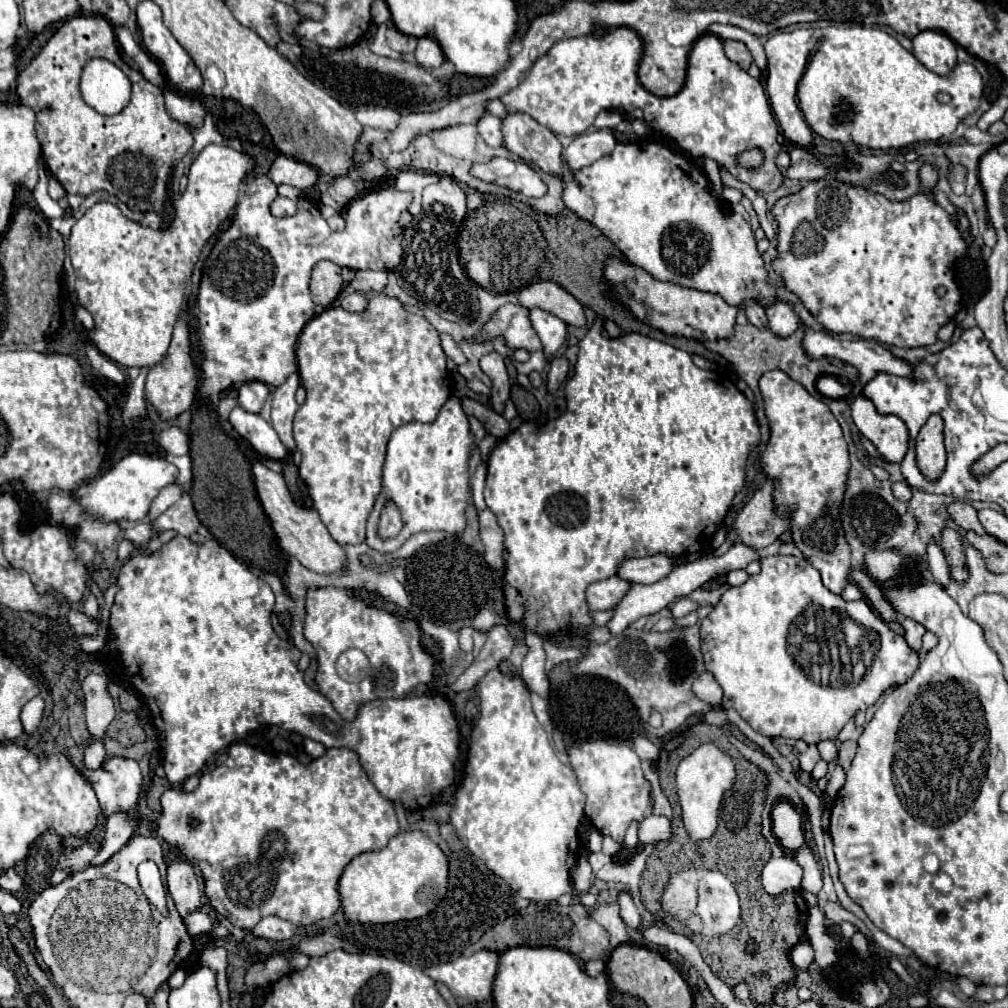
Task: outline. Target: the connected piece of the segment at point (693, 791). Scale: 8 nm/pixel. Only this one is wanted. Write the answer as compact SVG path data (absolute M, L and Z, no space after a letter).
M703 744L693 754L681 760L677 768L677 794L683 810L683 824L691 838L705 840L717 828L717 812L723 794L735 782L735 766L731 758L721 752L715 744Z

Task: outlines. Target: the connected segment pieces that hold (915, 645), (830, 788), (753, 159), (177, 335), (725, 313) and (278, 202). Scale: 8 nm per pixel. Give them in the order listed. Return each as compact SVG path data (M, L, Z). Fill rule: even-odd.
M903 618L901 620L901 626L905 628L905 640L907 644L913 648L913 650L921 650L921 638L923 634L927 632L919 622L915 620L909 620L909 618Z
M837 764L831 772L829 772L829 784L827 784L827 796L835 798L837 792L841 790L841 786L845 784L845 770Z
M749 150L749 152L743 152L743 154L739 156L739 164L741 164L741 166L747 166L747 168L759 166L761 162L763 162L763 152L761 152L761 150Z
M189 310L181 312L177 324L175 324L175 332L173 332L173 340L169 346L167 356L163 358L161 364L153 366L147 374L147 384L145 384L145 398L147 402L161 414L161 418L169 420L179 416L181 412L189 410L195 396L197 396L199 378L195 363L191 357L191 348L189 343Z
M609 258L605 262L605 278L613 286L611 294L617 300L621 300L625 306L629 306L629 310L639 320L667 334L679 334L695 340L717 340L717 338L729 338L733 334L735 316L739 308L725 304L721 296L713 296L709 292L697 292L669 282L659 282L653 276L649 276L645 270L621 262L617 258Z
M277 196L275 202L271 204L271 212L273 212L273 216L293 216L297 212L297 204L289 198Z

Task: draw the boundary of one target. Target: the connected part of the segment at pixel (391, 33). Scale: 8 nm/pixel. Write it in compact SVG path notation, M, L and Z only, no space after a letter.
M389 26L385 36L387 36L387 44L389 44L393 50L397 50L397 52L415 52L417 38L407 36L407 34L401 34L395 26Z

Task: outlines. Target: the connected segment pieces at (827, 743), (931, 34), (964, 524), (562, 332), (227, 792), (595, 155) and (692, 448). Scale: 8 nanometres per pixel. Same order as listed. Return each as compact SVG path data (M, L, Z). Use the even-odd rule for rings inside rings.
M823 740L823 742L817 744L817 748L819 748L819 754L821 754L821 758L823 758L825 762L837 760L837 746L835 746L833 740Z
M925 30L913 38L915 58L931 72L947 76L957 66L957 46L941 32Z
M955 502L951 504L949 508L949 514L953 518L953 522L957 526L961 526L963 530L973 530L975 534L985 534L985 528L981 526L981 522L977 520L977 510L971 506L971 504L965 504L965 502Z
M539 308L531 310L531 324L535 328L535 332L541 338L543 344L543 352L547 356L553 356L565 342L567 336L567 324L563 320L559 320L557 316L543 312Z
M233 744L229 748L229 758L217 766L213 772L205 772L201 776L201 782L197 786L195 792L191 794L183 794L179 792L177 788L175 790L167 790L161 798L161 814L155 822L155 832L157 836L161 836L163 840L167 840L171 846L179 848L183 852L183 856L193 862L201 872L203 872L203 878L205 878L205 894L209 898L209 904L221 914L225 916L233 926L239 926L243 930L251 930L259 918L265 918L265 916L279 916L283 920L289 920L293 922L295 926L299 928L307 928L315 922L321 922L321 920L327 920L331 918L339 906L341 906L341 898L337 894L337 880L343 872L343 868L359 854L363 852L369 852L369 850L381 850L385 848L385 844L399 834L399 822L397 822L397 816L395 816L395 810L391 808L391 802L387 798L383 798L375 786L369 782L365 770L361 768L361 762L359 762L359 756L357 752L349 750L349 748L327 748L325 754L321 758L315 758L311 760L311 764L301 764L299 760L287 760L287 754L271 754L271 752L263 752L259 748L253 748L249 744ZM191 818L197 818L199 820L199 826L197 828L191 828L189 826L189 820Z
M595 130L575 136L571 146L563 150L563 158L573 170L581 170L593 162L597 162L601 156L609 156L615 148L615 138L609 130Z
M597 316L595 324L587 330L585 338L581 340L579 344L579 358L575 362L575 374L567 380L565 384L565 392L567 392L567 409L563 416L559 416L557 420L550 420L543 426L543 428L537 428L533 422L525 422L521 424L515 432L511 432L505 440L501 440L495 450L491 452L489 456L489 462L487 462L487 484L485 484L485 504L491 512L495 512L497 516L497 522L499 526L503 528L505 532L505 582L503 582L503 590L505 590L505 602L507 602L507 614L513 622L517 622L519 626L527 628L527 630L533 630L541 636L549 636L549 634L555 634L559 630L565 630L565 628L581 628L581 630L587 630L591 628L591 618L589 618L589 606L585 602L585 588L591 584L591 582L597 582L597 580L603 580L603 578L611 578L617 574L617 566L625 560L625 558L637 558L637 556L653 556L653 554L665 554L665 556L687 556L687 554L695 554L695 552L703 552L707 546L711 546L711 540L715 536L715 532L719 530L719 526L723 524L723 518L727 516L729 508L731 508L731 502L733 502L733 496L737 492L743 490L743 484L745 484L745 466L747 466L747 456L751 454L751 450L761 442L761 434L759 434L759 426L757 426L757 420L755 420L755 414L753 414L753 408L751 408L751 402L737 390L737 386L719 376L717 372L709 372L709 370L703 370L699 366L693 364L689 352L685 350L679 350L679 348L673 348L671 344L665 344L665 342L659 342L659 340L653 340L649 336L643 336L643 334L629 334L629 336L623 336L623 338L605 338L601 336L601 330L603 330L603 318Z

